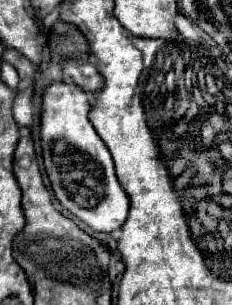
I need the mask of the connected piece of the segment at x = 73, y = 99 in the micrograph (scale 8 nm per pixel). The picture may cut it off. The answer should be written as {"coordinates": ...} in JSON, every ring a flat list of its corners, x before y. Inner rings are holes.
{"coordinates":[[66,81,46,87,42,101,42,157,50,185,62,207,96,233,112,233,124,225,130,199,118,183,108,147,88,119,90,109,90,95,78,85]]}

